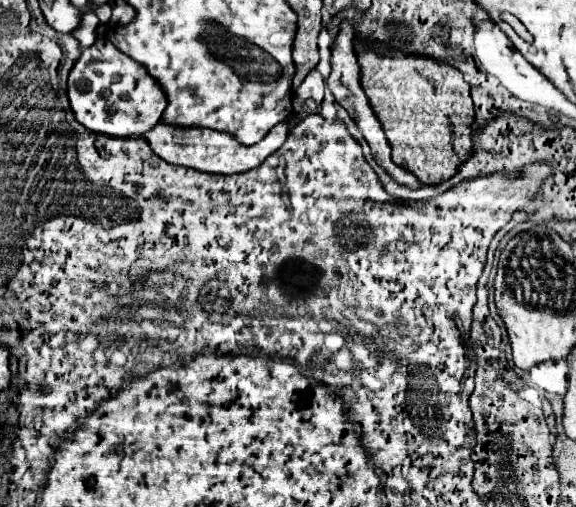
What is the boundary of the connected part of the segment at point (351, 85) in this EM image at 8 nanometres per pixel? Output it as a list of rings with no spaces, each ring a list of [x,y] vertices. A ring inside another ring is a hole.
[[[344,19],[344,21],[340,23],[340,33],[334,37],[334,43],[332,43],[332,55],[330,55],[332,73],[330,73],[330,77],[326,79],[326,85],[328,85],[328,89],[332,91],[334,99],[350,113],[350,117],[354,119],[354,123],[360,127],[364,139],[368,141],[368,145],[370,145],[370,149],[372,149],[372,155],[374,155],[376,163],[378,163],[380,167],[384,167],[398,183],[404,183],[406,187],[420,187],[420,181],[416,179],[416,175],[412,175],[412,173],[410,173],[408,169],[404,169],[404,167],[398,167],[398,165],[392,161],[392,157],[390,157],[392,147],[390,147],[390,143],[388,143],[386,135],[384,135],[384,129],[382,129],[378,117],[374,115],[374,111],[372,111],[372,107],[370,107],[370,103],[368,103],[368,97],[364,95],[362,85],[360,85],[360,67],[358,67],[356,57],[354,57],[354,51],[352,51],[352,39],[354,39],[352,25],[350,25],[350,21]]]

